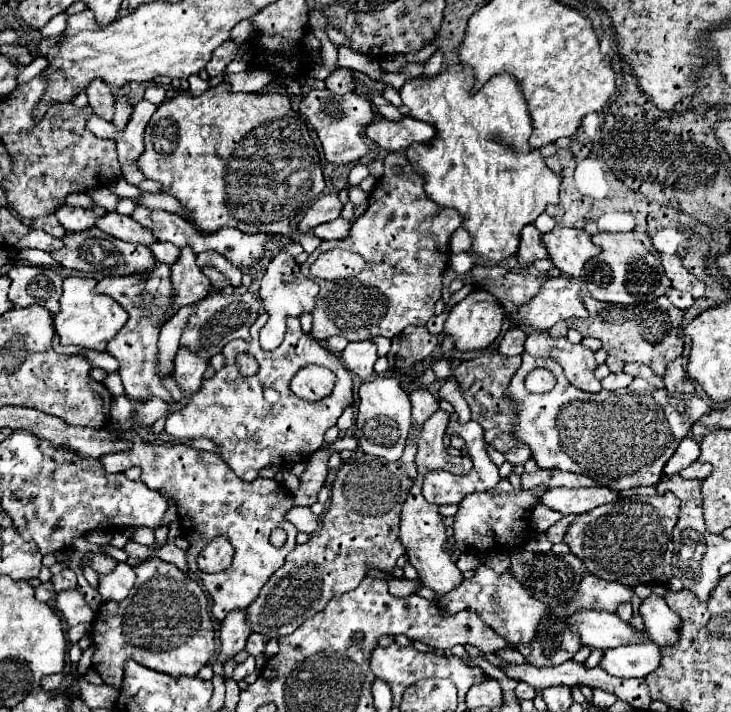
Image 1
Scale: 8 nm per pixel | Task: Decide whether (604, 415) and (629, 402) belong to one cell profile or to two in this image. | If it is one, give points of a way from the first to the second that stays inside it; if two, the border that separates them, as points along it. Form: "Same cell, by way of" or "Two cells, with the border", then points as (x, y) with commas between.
Same cell, by way of (617, 410)

